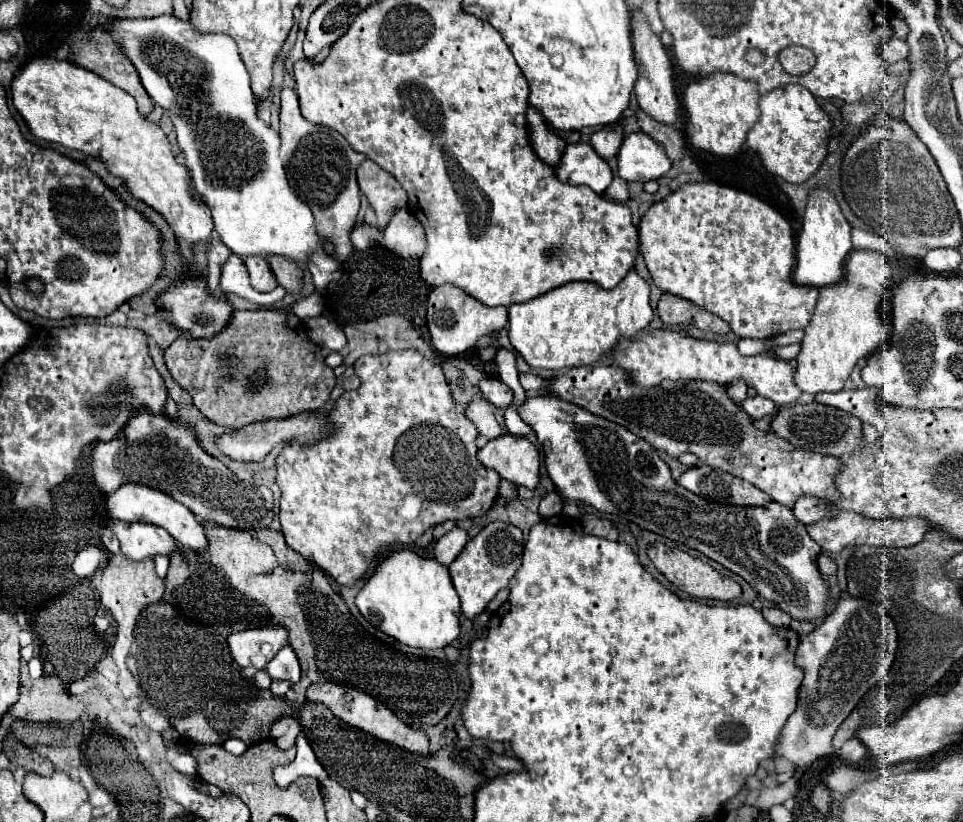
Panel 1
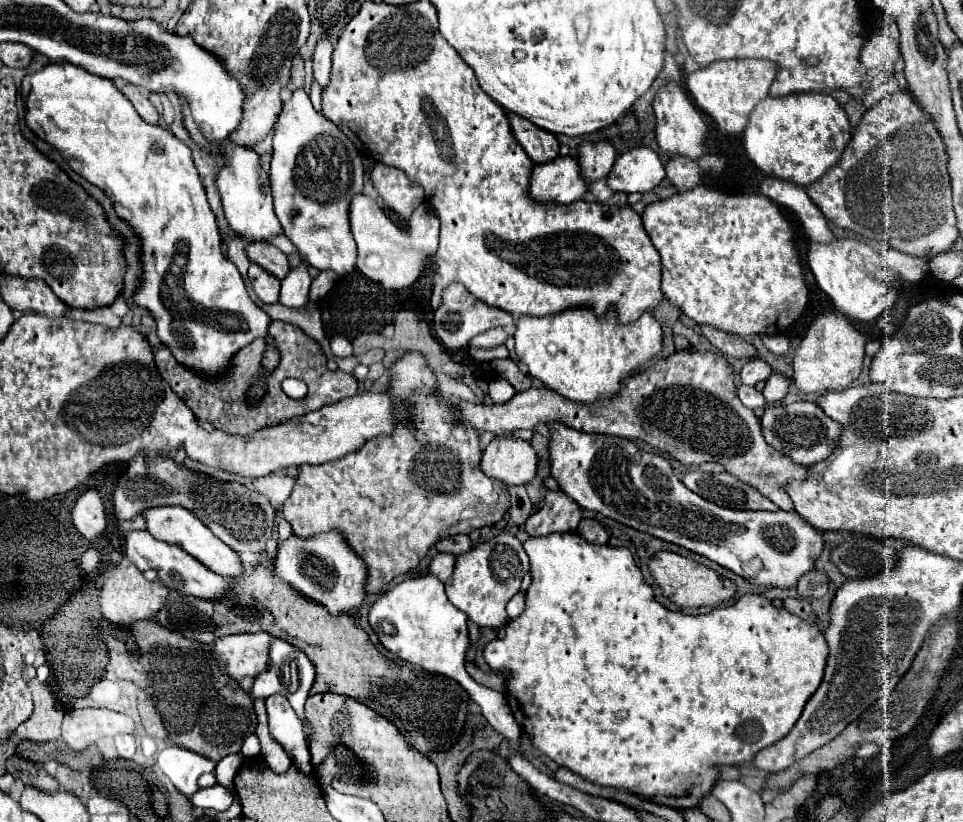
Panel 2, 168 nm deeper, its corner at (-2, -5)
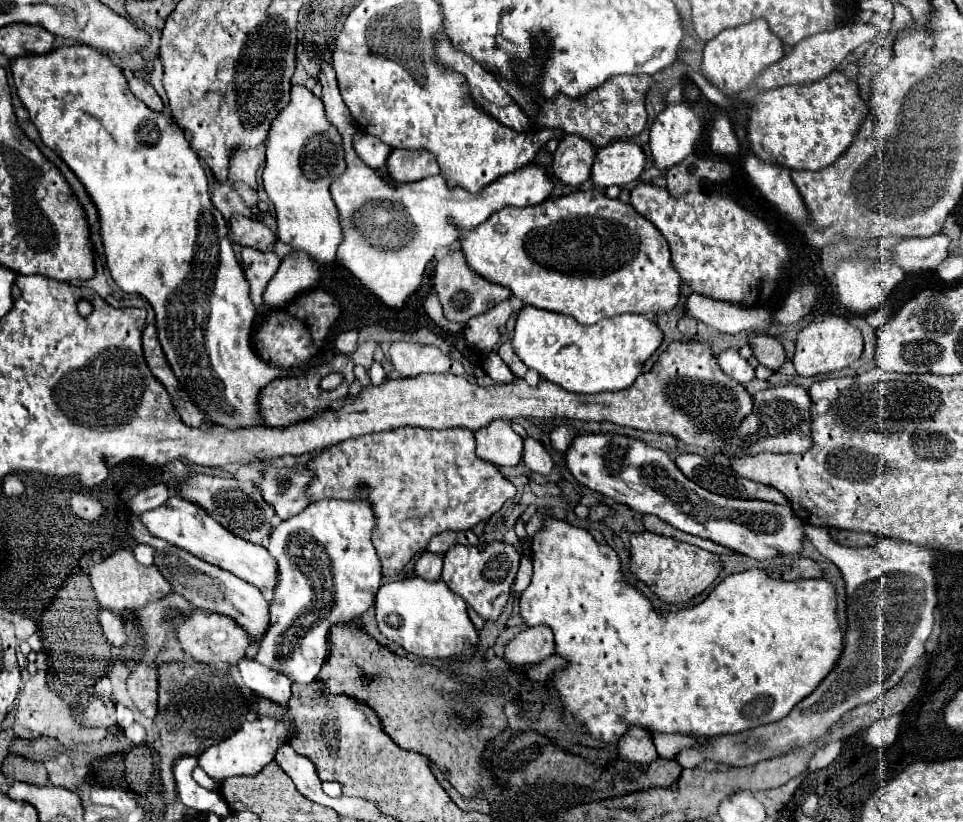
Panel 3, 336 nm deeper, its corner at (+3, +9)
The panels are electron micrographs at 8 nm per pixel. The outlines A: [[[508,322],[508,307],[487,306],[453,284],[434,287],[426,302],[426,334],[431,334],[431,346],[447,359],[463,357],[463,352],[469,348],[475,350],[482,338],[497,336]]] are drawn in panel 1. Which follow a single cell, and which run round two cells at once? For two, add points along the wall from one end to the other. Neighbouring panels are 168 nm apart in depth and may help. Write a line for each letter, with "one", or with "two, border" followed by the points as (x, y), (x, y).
A: one

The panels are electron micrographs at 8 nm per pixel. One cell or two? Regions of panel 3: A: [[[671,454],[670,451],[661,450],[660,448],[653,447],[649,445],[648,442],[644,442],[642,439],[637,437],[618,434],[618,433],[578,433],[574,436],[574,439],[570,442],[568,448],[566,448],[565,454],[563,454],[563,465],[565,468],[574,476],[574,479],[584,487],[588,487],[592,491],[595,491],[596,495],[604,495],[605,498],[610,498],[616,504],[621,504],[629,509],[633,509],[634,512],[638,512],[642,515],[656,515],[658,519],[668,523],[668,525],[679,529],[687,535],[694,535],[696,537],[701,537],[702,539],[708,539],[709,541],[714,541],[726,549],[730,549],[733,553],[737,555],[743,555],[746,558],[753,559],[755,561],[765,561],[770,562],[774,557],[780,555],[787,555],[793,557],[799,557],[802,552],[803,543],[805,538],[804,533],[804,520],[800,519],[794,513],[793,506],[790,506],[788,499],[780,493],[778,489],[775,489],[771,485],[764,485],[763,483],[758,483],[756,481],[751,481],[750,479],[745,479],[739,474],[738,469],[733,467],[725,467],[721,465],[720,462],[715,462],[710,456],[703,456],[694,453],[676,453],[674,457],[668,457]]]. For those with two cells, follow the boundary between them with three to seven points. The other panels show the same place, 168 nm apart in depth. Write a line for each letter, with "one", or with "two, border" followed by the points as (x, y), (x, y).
A: two, border (674, 457), (675, 465), (685, 476), (712, 492), (738, 498), (787, 502)

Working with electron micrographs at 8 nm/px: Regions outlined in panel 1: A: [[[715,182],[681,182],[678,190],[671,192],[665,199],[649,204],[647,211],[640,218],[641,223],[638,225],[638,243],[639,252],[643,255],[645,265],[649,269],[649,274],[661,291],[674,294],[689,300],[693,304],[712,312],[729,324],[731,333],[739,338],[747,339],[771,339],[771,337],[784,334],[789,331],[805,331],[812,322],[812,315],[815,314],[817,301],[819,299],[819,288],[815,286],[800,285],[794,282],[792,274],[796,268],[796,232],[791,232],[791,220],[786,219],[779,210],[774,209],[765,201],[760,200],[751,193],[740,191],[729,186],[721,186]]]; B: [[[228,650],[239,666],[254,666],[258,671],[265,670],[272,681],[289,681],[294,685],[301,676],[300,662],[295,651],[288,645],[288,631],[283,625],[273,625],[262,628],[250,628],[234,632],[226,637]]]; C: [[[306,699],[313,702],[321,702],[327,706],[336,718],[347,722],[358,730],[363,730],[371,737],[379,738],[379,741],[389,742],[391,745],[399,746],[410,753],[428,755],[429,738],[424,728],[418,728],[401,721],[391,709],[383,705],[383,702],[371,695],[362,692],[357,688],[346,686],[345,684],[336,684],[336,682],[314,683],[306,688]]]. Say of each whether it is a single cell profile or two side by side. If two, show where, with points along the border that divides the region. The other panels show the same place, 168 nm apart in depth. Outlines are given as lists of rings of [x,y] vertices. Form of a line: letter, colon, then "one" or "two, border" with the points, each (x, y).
A: one
B: two, border (287, 645), (274, 656), (263, 668)
C: one

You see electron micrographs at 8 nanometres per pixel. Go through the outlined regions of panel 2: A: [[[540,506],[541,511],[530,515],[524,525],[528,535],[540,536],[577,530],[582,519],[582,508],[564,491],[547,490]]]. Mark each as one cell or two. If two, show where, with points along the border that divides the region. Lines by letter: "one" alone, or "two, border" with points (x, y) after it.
A: one

